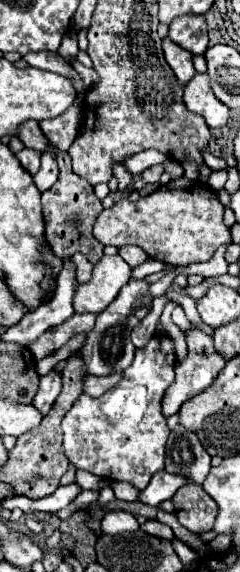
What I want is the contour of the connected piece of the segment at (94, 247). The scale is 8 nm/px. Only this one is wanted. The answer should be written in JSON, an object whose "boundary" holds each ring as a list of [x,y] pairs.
{"boundary":[[[66,152],[58,154],[58,168],[60,176],[56,184],[42,194],[42,210],[44,210],[44,220],[46,220],[46,242],[50,244],[52,252],[58,258],[68,258],[76,252],[82,252],[88,256],[92,264],[96,264],[104,256],[104,246],[92,236],[92,226],[98,218],[98,214],[104,210],[102,202],[96,198],[94,188],[78,178],[74,170],[70,168],[70,156]]]}

